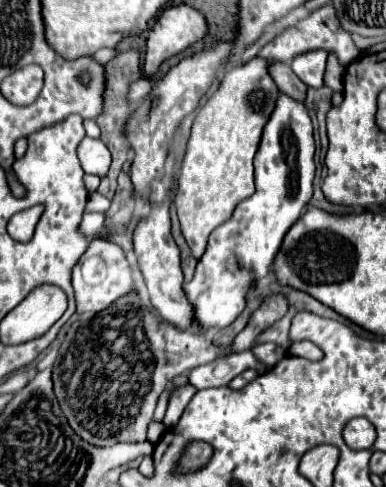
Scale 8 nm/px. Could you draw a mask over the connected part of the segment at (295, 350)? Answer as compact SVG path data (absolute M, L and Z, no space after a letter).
M296 341L290 345L290 353L296 357L304 357L308 361L320 361L324 357L322 349L316 347L312 341Z

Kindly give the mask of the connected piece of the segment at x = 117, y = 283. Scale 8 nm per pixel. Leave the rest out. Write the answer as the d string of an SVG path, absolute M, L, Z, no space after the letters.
M104 239L90 241L88 249L84 251L84 255L78 259L78 263L72 269L72 285L74 285L74 293L76 293L76 307L80 313L82 311L100 313L110 303L114 303L116 299L120 299L122 295L126 295L128 291L134 289L132 273L130 273L124 251L118 245L104 241Z

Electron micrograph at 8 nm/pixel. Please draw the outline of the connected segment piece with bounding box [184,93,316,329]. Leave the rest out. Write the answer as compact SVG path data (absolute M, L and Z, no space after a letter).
M280 93L276 109L264 127L260 149L254 157L254 169L256 193L244 199L234 209L232 217L212 231L194 279L184 287L202 327L222 329L244 311L246 295L258 279L272 271L284 235L300 219L312 197L312 179L316 173L312 121L306 107L284 93Z

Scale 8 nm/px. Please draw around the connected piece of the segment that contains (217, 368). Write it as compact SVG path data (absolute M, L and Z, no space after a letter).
M251 350L240 353L233 353L228 356L217 358L208 363L192 369L188 375L190 383L196 389L208 389L208 387L222 387L228 385L237 376L239 369L262 368L262 364L257 361Z

